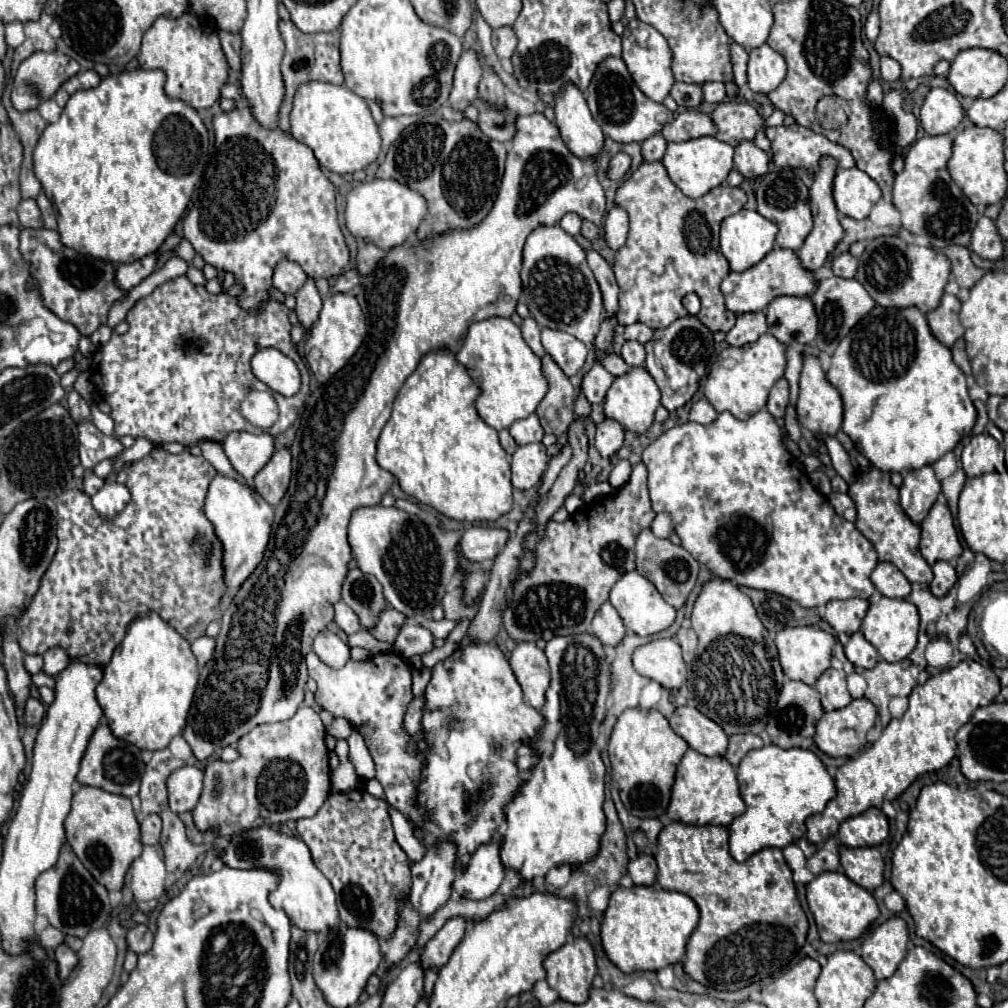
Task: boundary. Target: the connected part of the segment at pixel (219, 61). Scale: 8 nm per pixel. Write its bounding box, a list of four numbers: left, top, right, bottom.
[138,11,228,111]

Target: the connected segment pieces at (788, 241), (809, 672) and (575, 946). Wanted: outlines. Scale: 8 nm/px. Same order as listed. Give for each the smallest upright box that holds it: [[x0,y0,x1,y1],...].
[[756,169,812,251],[774,627,836,685],[544,937,596,1005]]

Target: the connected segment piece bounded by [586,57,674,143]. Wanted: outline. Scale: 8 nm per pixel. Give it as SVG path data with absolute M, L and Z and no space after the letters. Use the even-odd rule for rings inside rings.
M608 57L604 59L596 71L594 79L588 87L588 107L592 111L592 117L604 131L604 135L612 137L618 143L632 143L632 141L646 141L654 133L662 131L664 123L670 123L674 119L674 113L668 111L662 103L654 103L648 99L632 81L626 63L620 57Z

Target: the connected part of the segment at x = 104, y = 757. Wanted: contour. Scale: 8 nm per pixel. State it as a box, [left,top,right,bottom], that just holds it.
[76,723,144,797]

